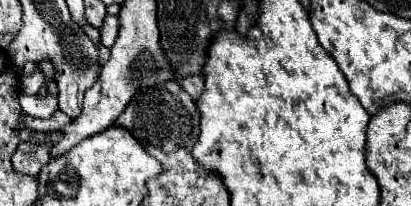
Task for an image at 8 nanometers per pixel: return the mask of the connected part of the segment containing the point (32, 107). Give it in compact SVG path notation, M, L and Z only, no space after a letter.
M46 92L44 96L22 94L20 96L20 106L24 108L26 114L32 114L36 118L50 118L58 110L58 96L54 96L50 92Z

